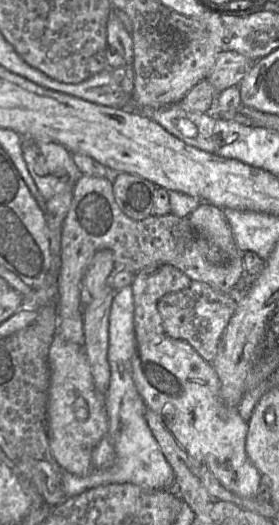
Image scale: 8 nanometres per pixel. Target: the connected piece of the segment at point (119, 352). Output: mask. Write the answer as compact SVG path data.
M131 285L115 292L109 315L108 362L110 384L106 394L106 408L109 418L108 438L115 450L111 466L94 468L85 476L77 476L68 471L62 472L62 486L65 500L89 489L108 485L131 483L148 490L168 489L175 483L175 474L162 452L157 440L145 419L147 406L133 381L132 361L136 354L134 329L134 300Z

